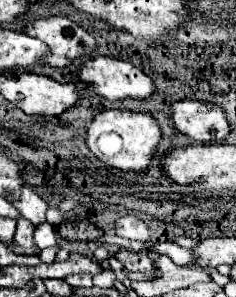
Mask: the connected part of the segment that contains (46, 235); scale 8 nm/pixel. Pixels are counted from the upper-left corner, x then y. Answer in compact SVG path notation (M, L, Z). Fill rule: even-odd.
M45 222L38 225L34 231L34 241L40 250L53 247L57 244L57 234L52 225Z

